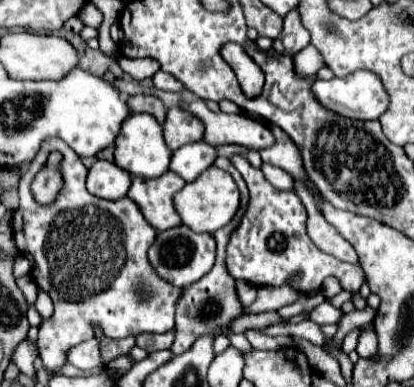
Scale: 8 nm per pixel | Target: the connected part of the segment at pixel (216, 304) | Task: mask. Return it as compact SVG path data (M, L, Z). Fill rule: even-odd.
M219 157L219 159L215 161L215 165L221 167L221 169L225 169L225 171L229 171L229 173L233 175L233 179L235 179L235 183L237 183L237 187L239 187L239 191L241 191L241 207L239 207L237 215L233 217L233 221L231 221L227 227L219 229L219 231L213 235L215 241L217 241L217 261L215 261L215 267L213 267L203 279L199 279L199 283L193 283L191 287L187 287L185 293L181 295L179 303L177 303L177 325L175 325L177 337L175 337L175 343L173 343L173 347L171 347L173 355L185 353L185 351L195 343L195 339L201 337L203 333L211 333L211 331L225 329L231 319L235 319L235 317L241 315L241 309L243 309L243 305L241 305L239 299L237 299L235 279L229 275L229 271L227 271L227 267L225 267L225 247L227 247L229 235L235 231L235 227L239 225L241 217L245 215L245 207L247 207L247 201L249 201L249 193L247 193L247 185L245 185L241 173L233 167L233 163L231 163L229 159Z

